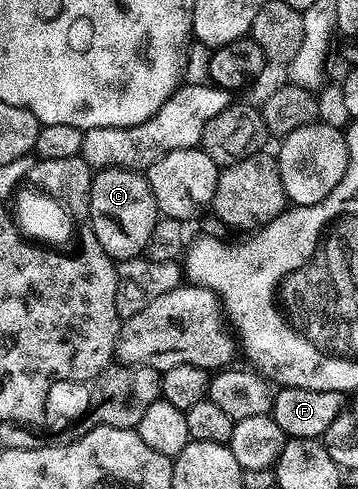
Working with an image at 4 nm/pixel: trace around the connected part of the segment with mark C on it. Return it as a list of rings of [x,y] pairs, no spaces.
[[[103,167],[95,174],[90,194],[88,230],[96,233],[100,249],[104,249],[110,259],[139,258],[145,252],[148,237],[152,237],[152,229],[156,229],[159,218],[156,197],[152,197],[152,189],[143,172],[123,167]]]

